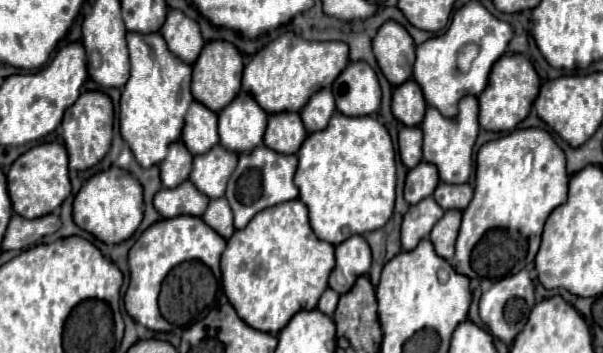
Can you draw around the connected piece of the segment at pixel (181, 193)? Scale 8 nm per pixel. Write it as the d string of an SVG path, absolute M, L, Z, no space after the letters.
M189 179L177 185L175 189L163 187L155 199L153 199L155 209L167 219L175 217L179 213L191 213L195 217L201 217L209 205L209 197L203 195Z

